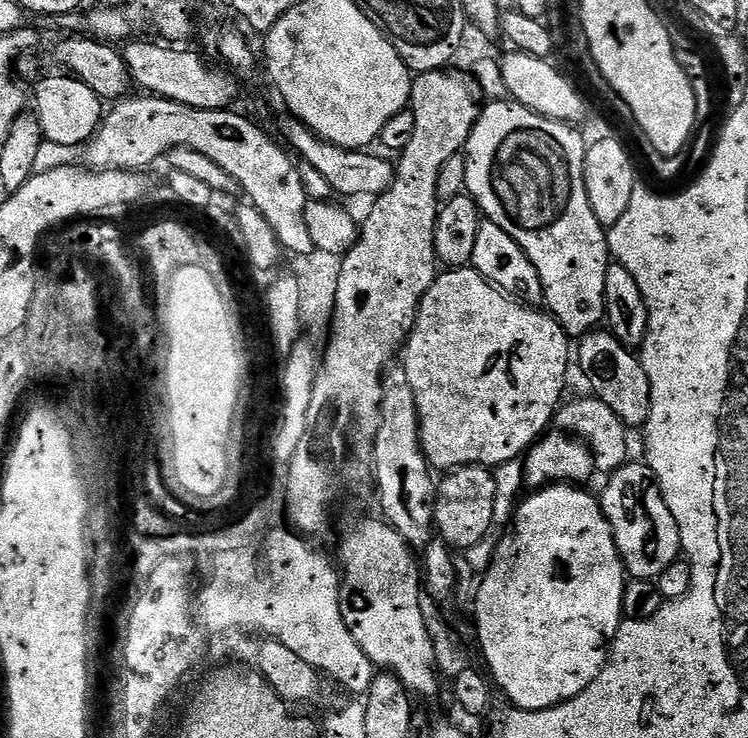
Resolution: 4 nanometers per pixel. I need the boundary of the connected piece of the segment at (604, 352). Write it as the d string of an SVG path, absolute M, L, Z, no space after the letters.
M597 330L586 336L579 337L580 344L580 368L588 379L591 395L597 400L604 400L614 414L623 422L629 430L643 429L644 423L650 418L650 378L646 378L646 370L640 365L639 355L633 349L627 348L618 338L612 336L611 331Z

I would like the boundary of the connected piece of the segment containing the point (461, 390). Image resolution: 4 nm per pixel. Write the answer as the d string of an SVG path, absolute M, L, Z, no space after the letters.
M469 266L444 270L437 275L436 281L426 290L416 312L416 320L412 323L412 331L408 333L406 347L402 352L402 367L406 370L406 378L410 378L410 390L414 390L414 402L418 406L420 419L420 451L428 459L433 469L451 470L467 464L481 464L484 468L496 469L499 464L523 457L528 449L549 431L554 417L565 399L564 383L568 380L568 344L570 337L562 330L562 326L547 311L536 306L529 306L495 288L482 274Z

